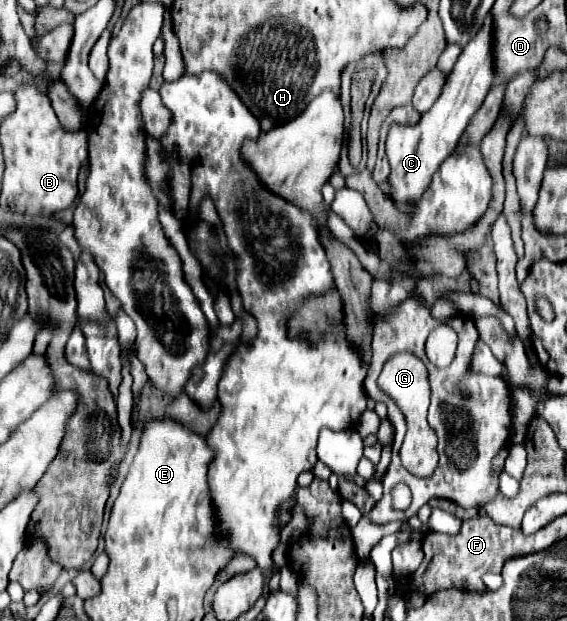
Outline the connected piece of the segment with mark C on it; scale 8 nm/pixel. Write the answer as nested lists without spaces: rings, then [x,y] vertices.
[[[490,16],[484,20],[478,34],[462,48],[462,54],[458,56],[452,72],[448,74],[448,82],[444,84],[444,90],[440,98],[434,102],[432,110],[422,114],[420,122],[414,126],[392,122],[386,138],[386,156],[390,162],[390,175],[388,184],[392,192],[392,200],[398,204],[408,204],[412,200],[418,200],[424,190],[428,188],[432,174],[440,168],[440,162],[448,158],[448,154],[456,148],[466,124],[474,116],[474,112],[484,102],[488,90],[494,84],[494,66],[492,66],[492,20]]]

